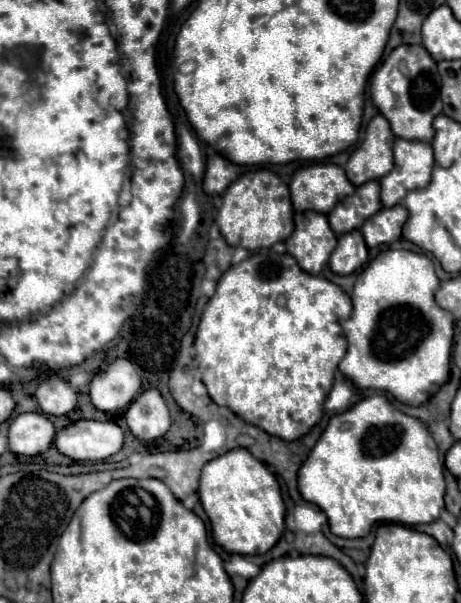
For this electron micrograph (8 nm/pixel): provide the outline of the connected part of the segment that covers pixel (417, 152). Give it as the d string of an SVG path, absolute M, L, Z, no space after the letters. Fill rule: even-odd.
M394 141L394 169L380 179L380 199L384 207L404 201L408 191L422 189L430 181L434 167L434 153L430 143L422 141Z

